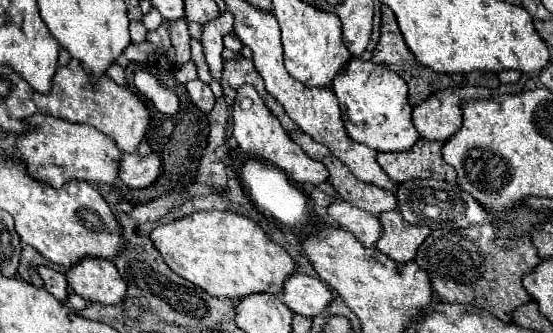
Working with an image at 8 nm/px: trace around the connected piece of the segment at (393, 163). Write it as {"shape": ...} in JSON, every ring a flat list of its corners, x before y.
{"shape":[[420,138,410,150,406,152,380,152,378,164,384,172,396,182,408,180,422,180,422,178,438,178,450,184,456,182,456,172,450,164,442,158,444,142,430,142]]}

